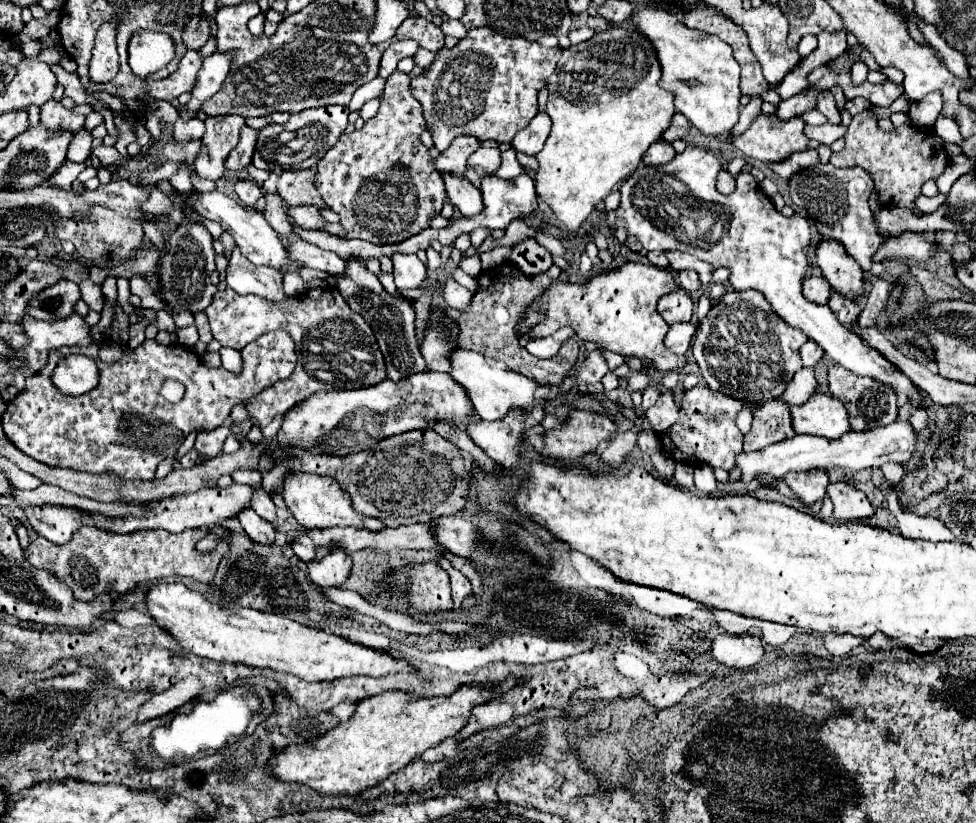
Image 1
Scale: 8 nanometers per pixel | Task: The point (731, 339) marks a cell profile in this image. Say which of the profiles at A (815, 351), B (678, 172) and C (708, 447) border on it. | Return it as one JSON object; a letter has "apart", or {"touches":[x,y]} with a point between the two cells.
{"A":{"touches":[799,353]},"B":{"touches":[771,308]},"C":{"touches":[729,396]}}

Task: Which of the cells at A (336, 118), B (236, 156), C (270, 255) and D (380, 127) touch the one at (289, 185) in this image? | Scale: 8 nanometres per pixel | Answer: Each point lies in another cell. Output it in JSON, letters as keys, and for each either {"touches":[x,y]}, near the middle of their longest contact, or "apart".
{"A":{"touches":[297,169]},"B":"apart","C":"apart","D":{"touches":[317,189]}}

